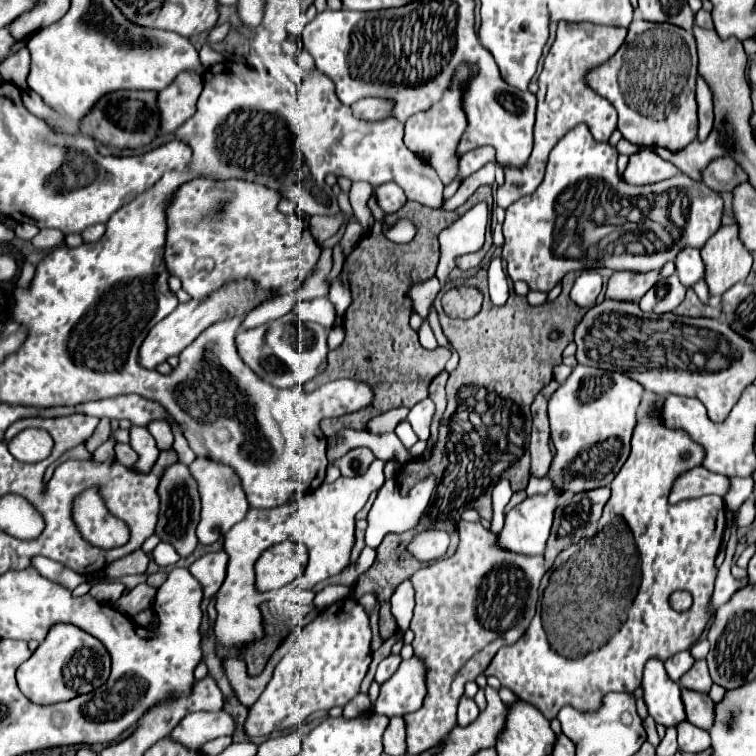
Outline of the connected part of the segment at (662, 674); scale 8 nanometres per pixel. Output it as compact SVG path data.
M659 659L647 661L641 687L643 687L643 701L655 723L673 727L685 719L681 689L675 681L669 679Z

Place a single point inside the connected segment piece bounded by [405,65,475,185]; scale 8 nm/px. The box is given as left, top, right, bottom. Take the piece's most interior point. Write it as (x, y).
(437, 131)

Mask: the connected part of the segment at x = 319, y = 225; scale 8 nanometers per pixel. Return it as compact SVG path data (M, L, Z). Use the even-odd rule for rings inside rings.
M339 211L339 215L331 215L331 217L323 217L323 215L311 217L311 223L309 223L311 235L315 237L317 243L323 243L325 239L333 237L347 219L349 219L349 217L347 217L343 211Z

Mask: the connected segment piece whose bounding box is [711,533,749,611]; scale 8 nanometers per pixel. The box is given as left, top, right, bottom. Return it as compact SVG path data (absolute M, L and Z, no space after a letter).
M735 533L731 535L731 541L727 545L727 557L723 561L723 565L719 567L719 575L715 581L715 593L711 599L711 611L715 611L719 605L723 605L737 589L745 587L749 583L749 579L735 579L731 575L731 559L733 559L733 551L735 551Z

